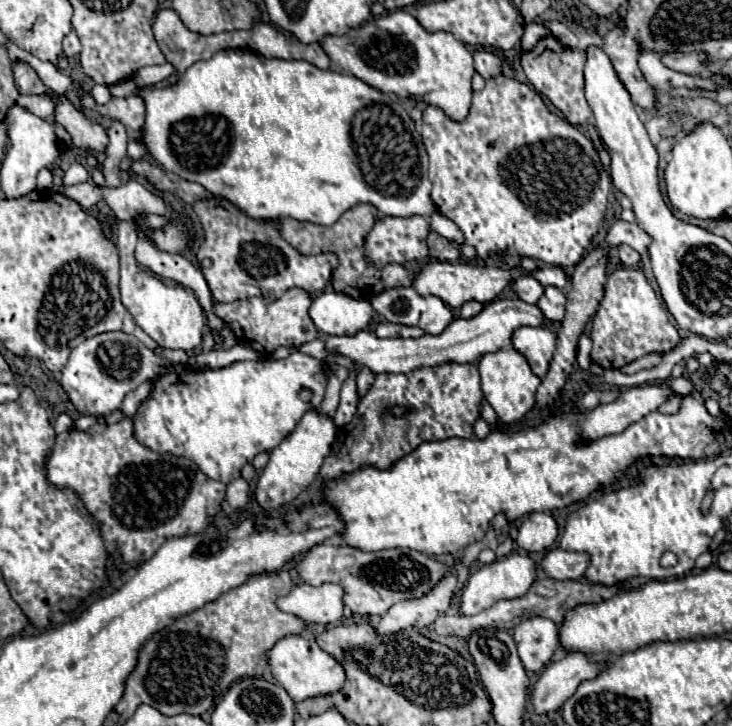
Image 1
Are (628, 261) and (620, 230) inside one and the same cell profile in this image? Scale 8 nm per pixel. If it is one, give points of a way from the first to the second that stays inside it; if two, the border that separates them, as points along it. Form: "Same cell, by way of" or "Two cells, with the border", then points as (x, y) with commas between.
Two cells, with the border (618, 248), (621, 245), (632, 247), (635, 251), (638, 251), (640, 253), (640, 256), (642, 258)

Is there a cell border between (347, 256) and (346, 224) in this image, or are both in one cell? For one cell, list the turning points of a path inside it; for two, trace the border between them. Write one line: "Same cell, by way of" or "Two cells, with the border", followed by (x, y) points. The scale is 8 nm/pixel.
Same cell, by way of (340, 242)

